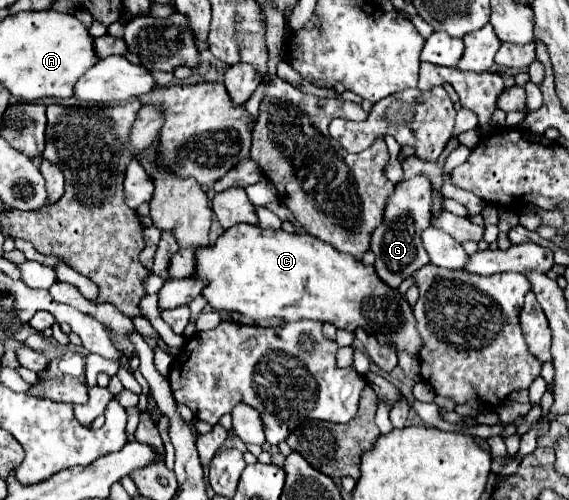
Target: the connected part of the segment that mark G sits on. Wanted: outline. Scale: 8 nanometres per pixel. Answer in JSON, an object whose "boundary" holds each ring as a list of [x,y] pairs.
{"boundary":[[[416,176],[396,184],[394,192],[386,200],[384,220],[374,228],[370,238],[370,250],[376,254],[374,268],[378,276],[392,288],[398,288],[410,274],[430,262],[420,234],[430,226],[430,204],[432,204],[432,182],[426,176]]]}

